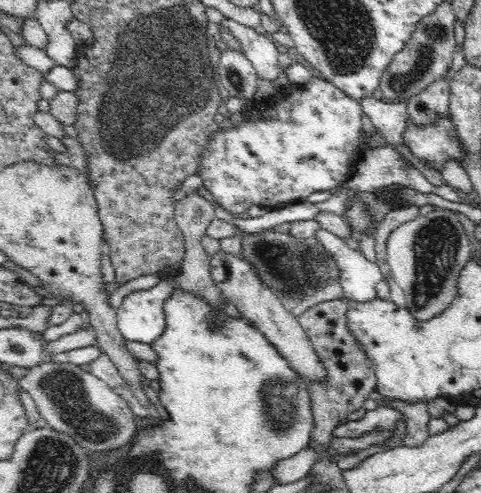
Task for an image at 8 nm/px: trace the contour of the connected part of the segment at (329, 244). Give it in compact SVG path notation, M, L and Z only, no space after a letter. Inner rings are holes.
M320 228L315 240L334 259L340 268L340 286L347 300L365 302L377 298L377 284L386 278L375 264L370 262L361 251L349 247L349 242Z

